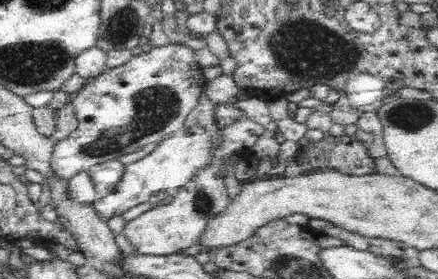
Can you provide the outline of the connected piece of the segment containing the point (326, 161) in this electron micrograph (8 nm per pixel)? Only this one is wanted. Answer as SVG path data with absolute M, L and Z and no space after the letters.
M326 133L320 141L309 140L304 145L299 145L296 154L296 163L302 169L303 175L310 173L318 173L318 171L333 171L340 175L358 177L364 175L374 175L380 173L376 158L370 152L370 146L364 138L360 138L358 134L336 136Z

